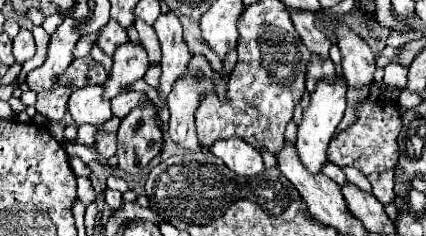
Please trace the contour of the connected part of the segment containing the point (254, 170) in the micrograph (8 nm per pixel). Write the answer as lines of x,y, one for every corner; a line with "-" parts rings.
241,138
215,140
209,146
209,152
221,158
227,164
227,168
231,168
239,176
255,176
265,170
259,150

